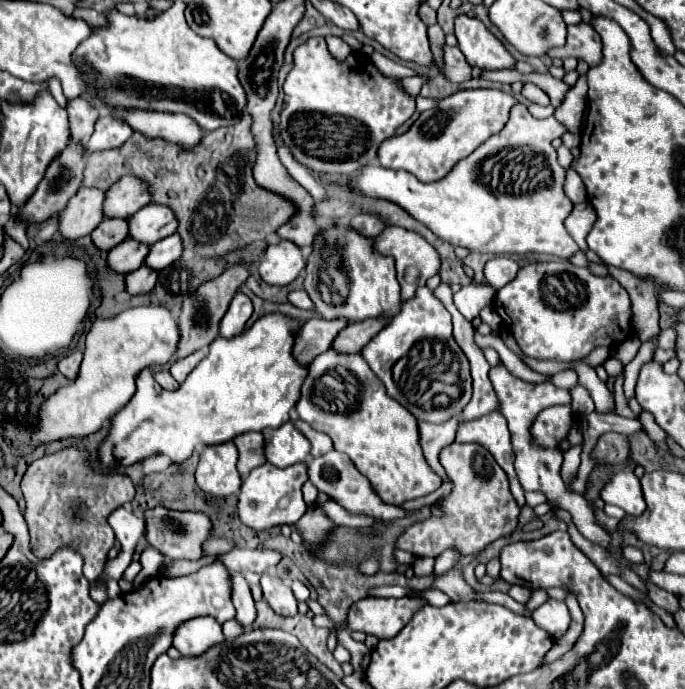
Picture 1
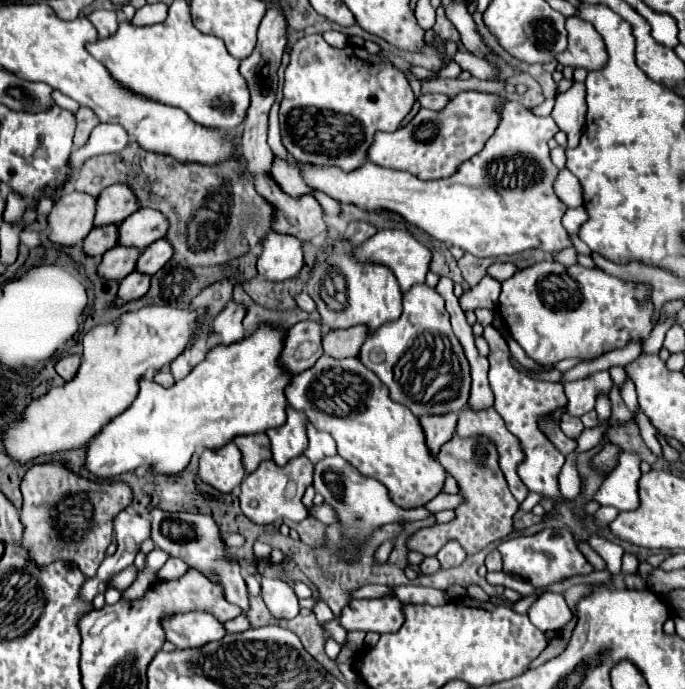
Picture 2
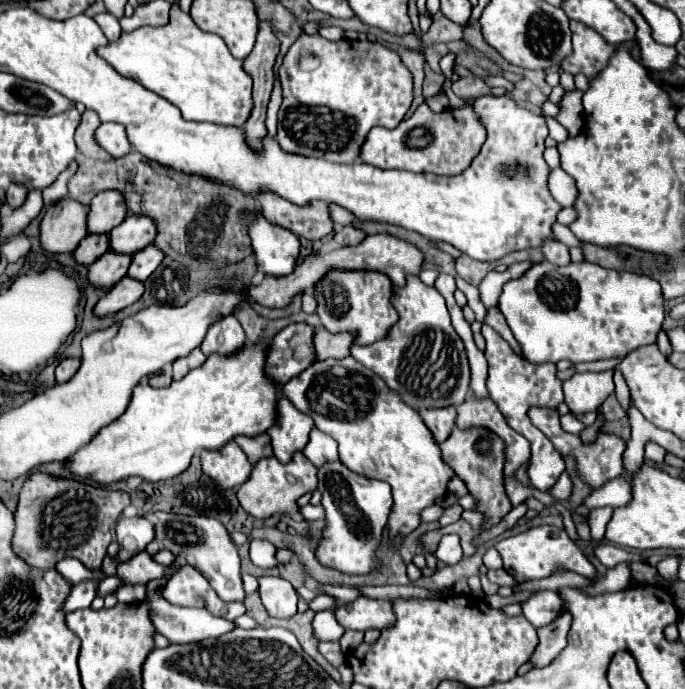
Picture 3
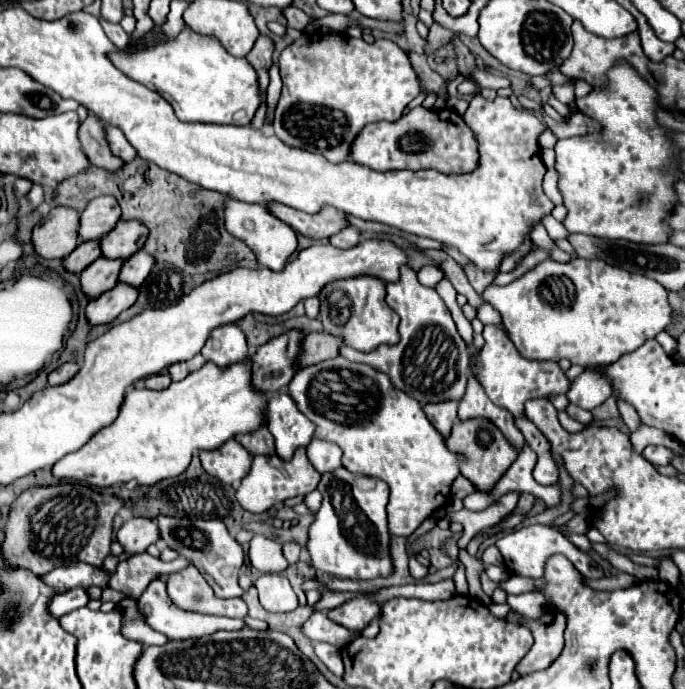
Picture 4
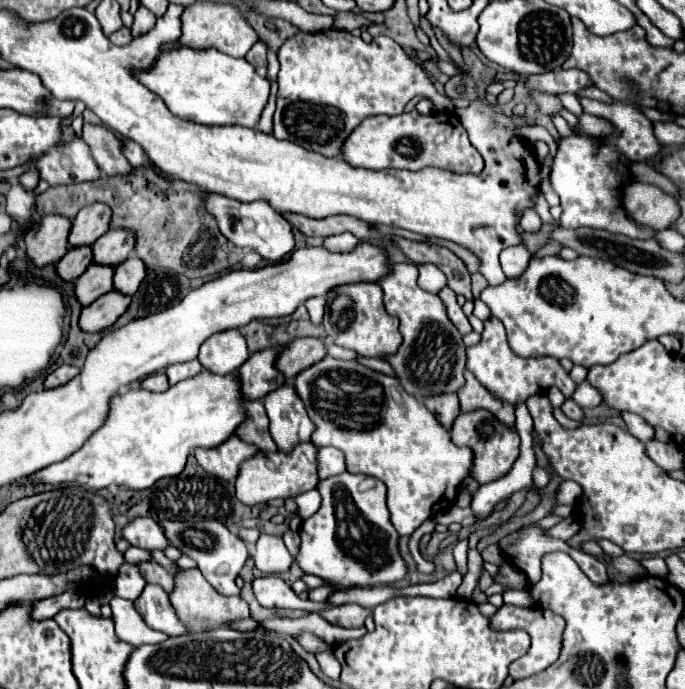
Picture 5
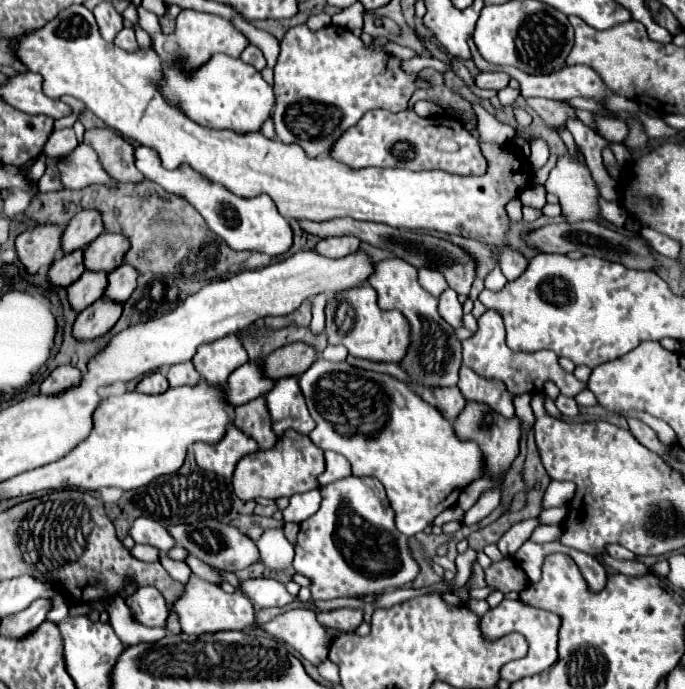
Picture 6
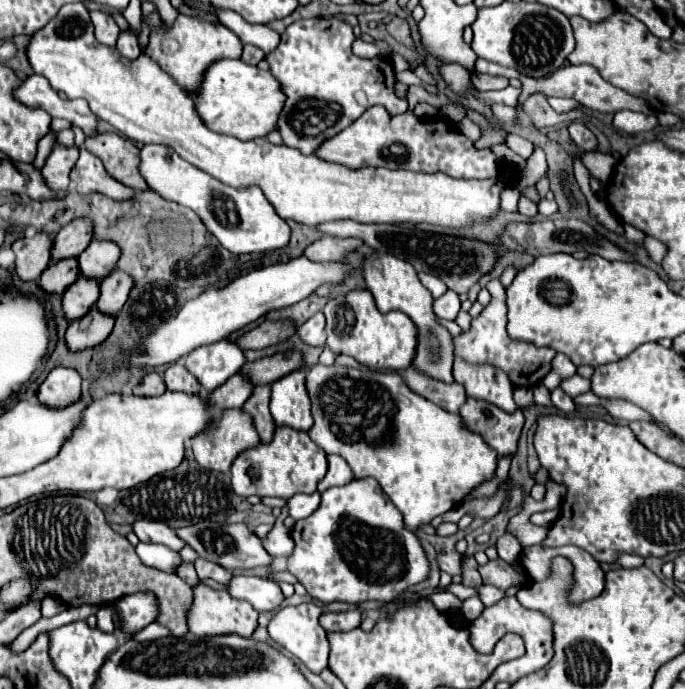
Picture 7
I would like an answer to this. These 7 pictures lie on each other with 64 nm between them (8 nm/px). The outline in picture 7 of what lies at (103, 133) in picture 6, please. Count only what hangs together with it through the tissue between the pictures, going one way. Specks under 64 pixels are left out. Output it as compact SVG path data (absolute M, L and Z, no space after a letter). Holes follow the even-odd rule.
M96 134L86 138L86 148L102 160L112 178L134 190L148 190L148 184L138 170L140 150L130 144L130 140L124 140L118 134Z

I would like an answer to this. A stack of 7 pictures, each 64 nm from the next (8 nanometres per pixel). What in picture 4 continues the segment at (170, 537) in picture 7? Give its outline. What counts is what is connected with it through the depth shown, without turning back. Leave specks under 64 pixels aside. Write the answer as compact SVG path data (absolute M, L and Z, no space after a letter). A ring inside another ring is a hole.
M130 518L116 532L116 538L126 552L138 554L138 552L146 552L150 544L156 544L160 540L160 530L158 524L150 518Z

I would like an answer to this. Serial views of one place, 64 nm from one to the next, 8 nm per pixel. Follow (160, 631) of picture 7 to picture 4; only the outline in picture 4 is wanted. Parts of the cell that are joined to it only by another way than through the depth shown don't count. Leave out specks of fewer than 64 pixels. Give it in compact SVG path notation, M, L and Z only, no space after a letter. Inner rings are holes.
M122 600L122 602L118 602L116 604L116 610L118 612L122 612L124 616L122 616L122 620L124 620L124 624L122 624L122 632L124 632L124 638L130 638L130 640L136 640L136 642L140 642L140 644L146 644L146 646L150 646L150 644L156 644L156 646L160 646L160 644L166 644L168 642L168 638L164 636L164 634L160 634L160 632L156 632L156 630L152 630L148 624L142 624L144 620L144 616L140 614L140 610L136 608L136 602L134 600Z

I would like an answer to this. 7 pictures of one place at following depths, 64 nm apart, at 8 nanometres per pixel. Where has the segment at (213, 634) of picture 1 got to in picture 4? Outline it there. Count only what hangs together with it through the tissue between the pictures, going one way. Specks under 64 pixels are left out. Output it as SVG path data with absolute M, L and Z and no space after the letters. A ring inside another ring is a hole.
M152 580L144 594L138 598L138 610L144 614L146 624L152 626L154 630L162 632L168 636L168 640L184 640L184 638L200 638L206 634L212 634L216 630L242 630L246 626L244 620L238 618L216 618L216 616L204 616L204 614L194 614L194 612L184 612L176 608L166 592L166 582L164 580Z

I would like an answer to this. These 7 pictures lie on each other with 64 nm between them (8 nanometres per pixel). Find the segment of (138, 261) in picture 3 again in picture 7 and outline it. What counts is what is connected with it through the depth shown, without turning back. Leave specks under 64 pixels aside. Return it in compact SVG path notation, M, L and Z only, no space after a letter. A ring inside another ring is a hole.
M112 272L100 280L100 296L96 308L106 316L116 316L128 300L132 288L132 278L124 272Z

